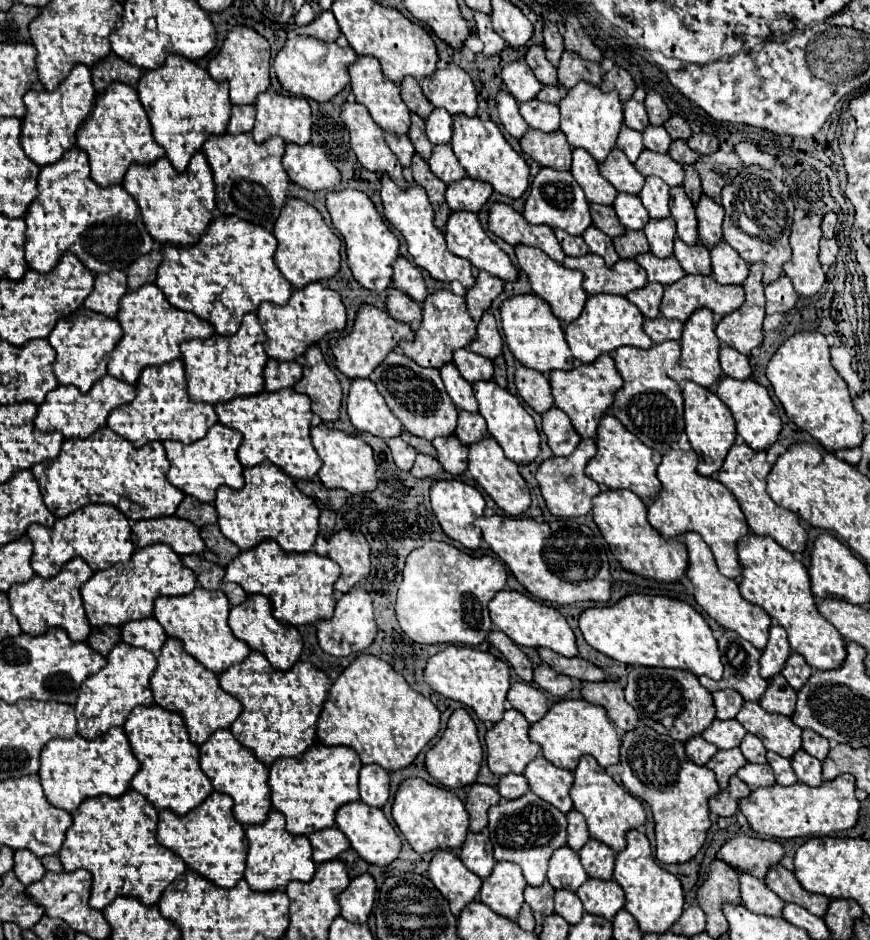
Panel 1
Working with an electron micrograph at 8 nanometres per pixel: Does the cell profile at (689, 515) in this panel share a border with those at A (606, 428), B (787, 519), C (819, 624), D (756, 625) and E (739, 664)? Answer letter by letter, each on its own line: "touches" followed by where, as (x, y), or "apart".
A: touches (660, 485)
B: touches (736, 500)
C: touches (737, 556)
D: touches (711, 553)
E: apart

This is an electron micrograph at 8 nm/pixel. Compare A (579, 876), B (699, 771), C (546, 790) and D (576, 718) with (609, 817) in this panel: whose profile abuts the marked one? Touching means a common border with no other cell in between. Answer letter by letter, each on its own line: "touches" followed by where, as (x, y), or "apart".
A: apart
B: touches (630, 793)
C: touches (571, 788)
D: touches (593, 757)

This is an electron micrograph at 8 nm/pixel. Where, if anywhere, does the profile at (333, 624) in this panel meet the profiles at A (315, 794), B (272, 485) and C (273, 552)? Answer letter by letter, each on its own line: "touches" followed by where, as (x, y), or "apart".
A: apart
B: apart
C: touches (328, 617)

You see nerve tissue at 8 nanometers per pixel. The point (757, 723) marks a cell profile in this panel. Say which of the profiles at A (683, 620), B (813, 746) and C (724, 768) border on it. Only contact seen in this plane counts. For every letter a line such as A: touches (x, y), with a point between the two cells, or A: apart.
A: apart
B: touches (801, 738)
C: apart

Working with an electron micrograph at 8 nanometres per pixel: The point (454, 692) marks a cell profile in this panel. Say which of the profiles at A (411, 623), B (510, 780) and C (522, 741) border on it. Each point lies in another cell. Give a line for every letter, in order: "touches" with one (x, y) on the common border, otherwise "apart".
A: touches (460, 644)
B: apart
C: touches (501, 718)

